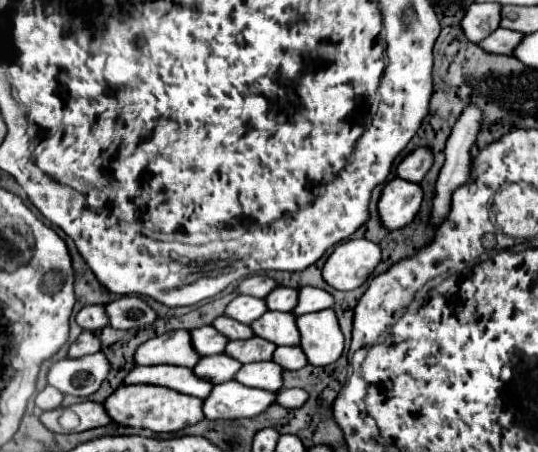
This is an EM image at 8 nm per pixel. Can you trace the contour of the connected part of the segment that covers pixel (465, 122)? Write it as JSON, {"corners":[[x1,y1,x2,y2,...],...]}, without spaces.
{"corners":[[471,105,463,111,463,115,453,127,451,137,447,139,447,149,445,149,447,159,439,173,437,195,433,201,433,215,431,215,433,225,439,225,439,221,447,217,451,207,451,193,469,179,471,173,469,149,477,139,479,125,481,125,481,111,475,105]]}

